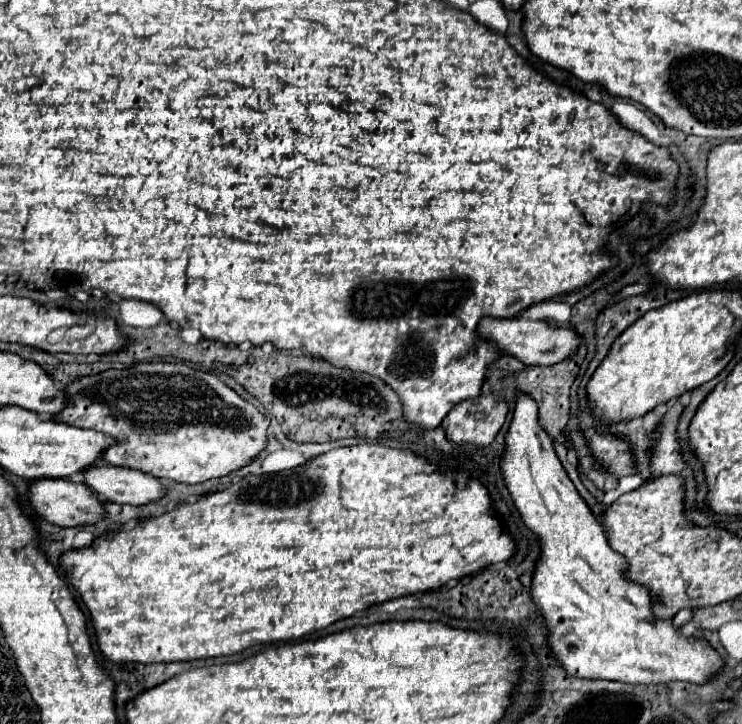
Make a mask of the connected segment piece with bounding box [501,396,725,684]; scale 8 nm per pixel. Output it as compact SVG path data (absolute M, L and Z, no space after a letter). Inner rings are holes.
M525 396L517 400L517 408L505 442L507 448L501 462L505 484L515 500L517 510L521 512L523 522L527 524L527 528L539 534L541 540L541 562L537 564L537 570L533 574L531 588L533 600L545 616L553 654L563 664L567 674L577 678L613 680L625 684L667 684L675 680L705 684L707 680L711 680L717 670L723 668L723 658L705 638L681 636L671 618L657 618L653 614L649 588L633 580L625 580L625 570L629 568L625 558L609 546L599 518L589 510L585 500L575 490L573 482L567 478L549 434L537 424L537 404L533 404L533 400L525 400Z

